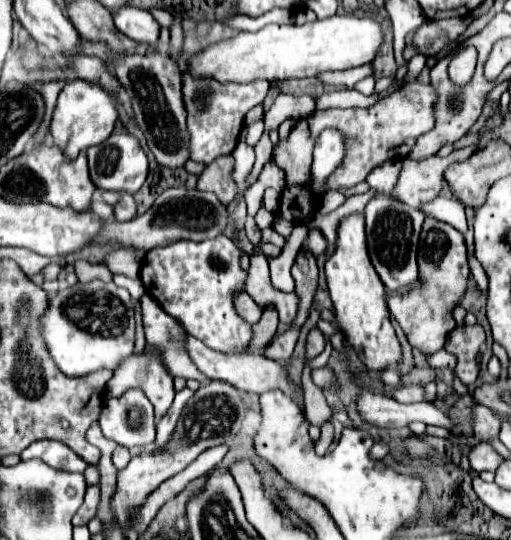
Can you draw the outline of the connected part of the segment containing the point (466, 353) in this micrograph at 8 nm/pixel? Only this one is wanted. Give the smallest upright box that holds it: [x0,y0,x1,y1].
[446,325,486,385]

